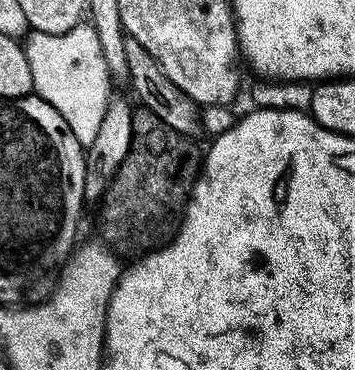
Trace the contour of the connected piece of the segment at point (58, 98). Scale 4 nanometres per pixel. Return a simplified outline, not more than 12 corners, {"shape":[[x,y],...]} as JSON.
{"shape":[[75,30],[30,31],[33,92],[95,142],[111,77],[73,70]]}

